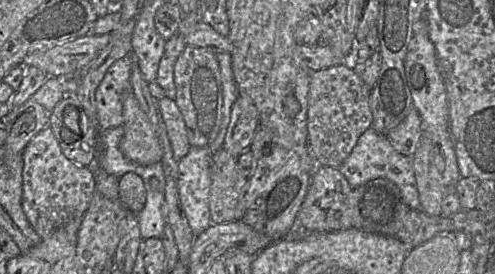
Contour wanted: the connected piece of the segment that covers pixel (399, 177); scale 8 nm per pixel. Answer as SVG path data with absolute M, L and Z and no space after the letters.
M372 127L359 137L349 156L339 166L339 170L353 187L361 186L376 178L388 179L399 188L407 206L412 209L420 209L412 156L400 154L384 135L379 134Z

